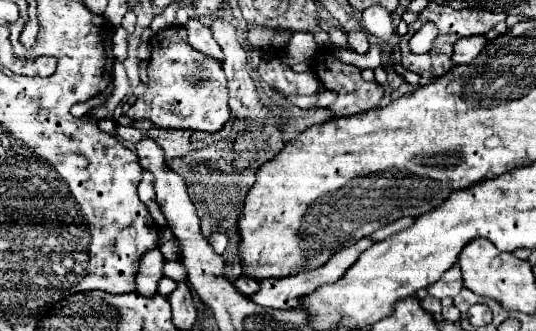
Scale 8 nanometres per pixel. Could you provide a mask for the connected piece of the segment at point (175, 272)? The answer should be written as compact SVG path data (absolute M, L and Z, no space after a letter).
M164 262L164 274L168 276L168 278L172 278L172 280L182 280L182 282L186 282L188 284L188 280L186 280L186 268L184 268L184 264L182 262Z

